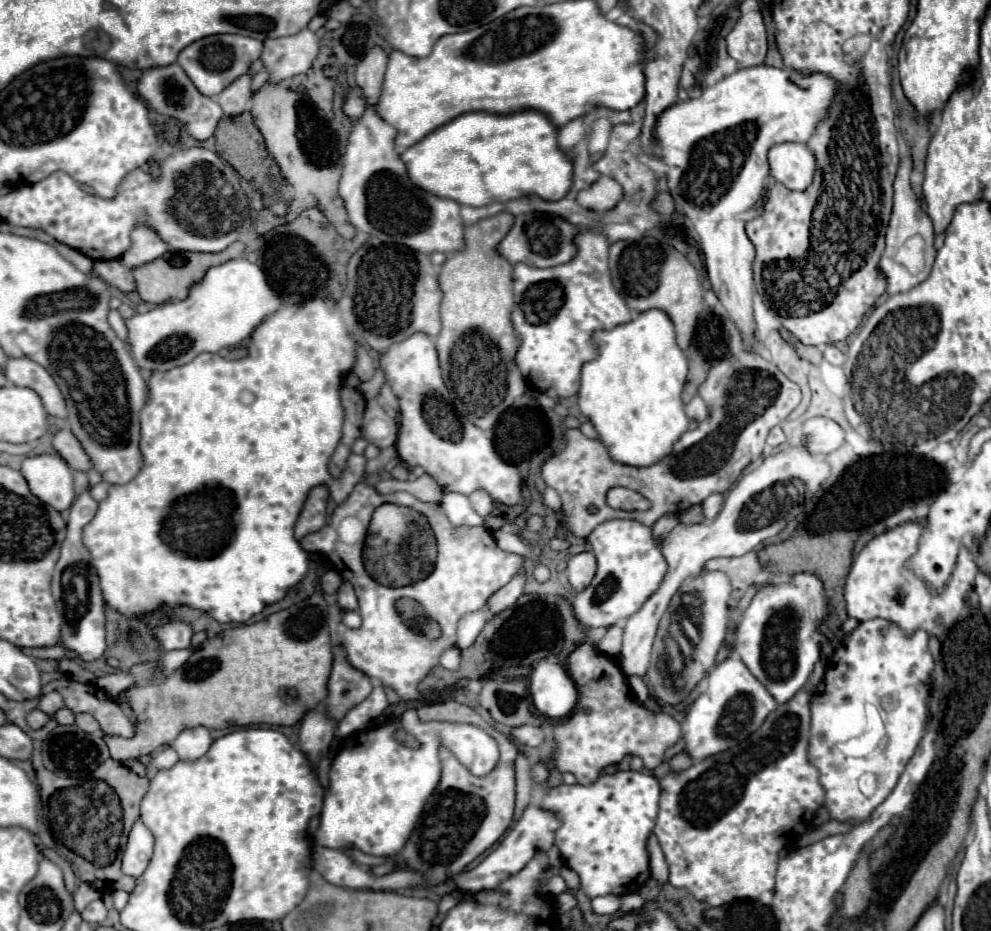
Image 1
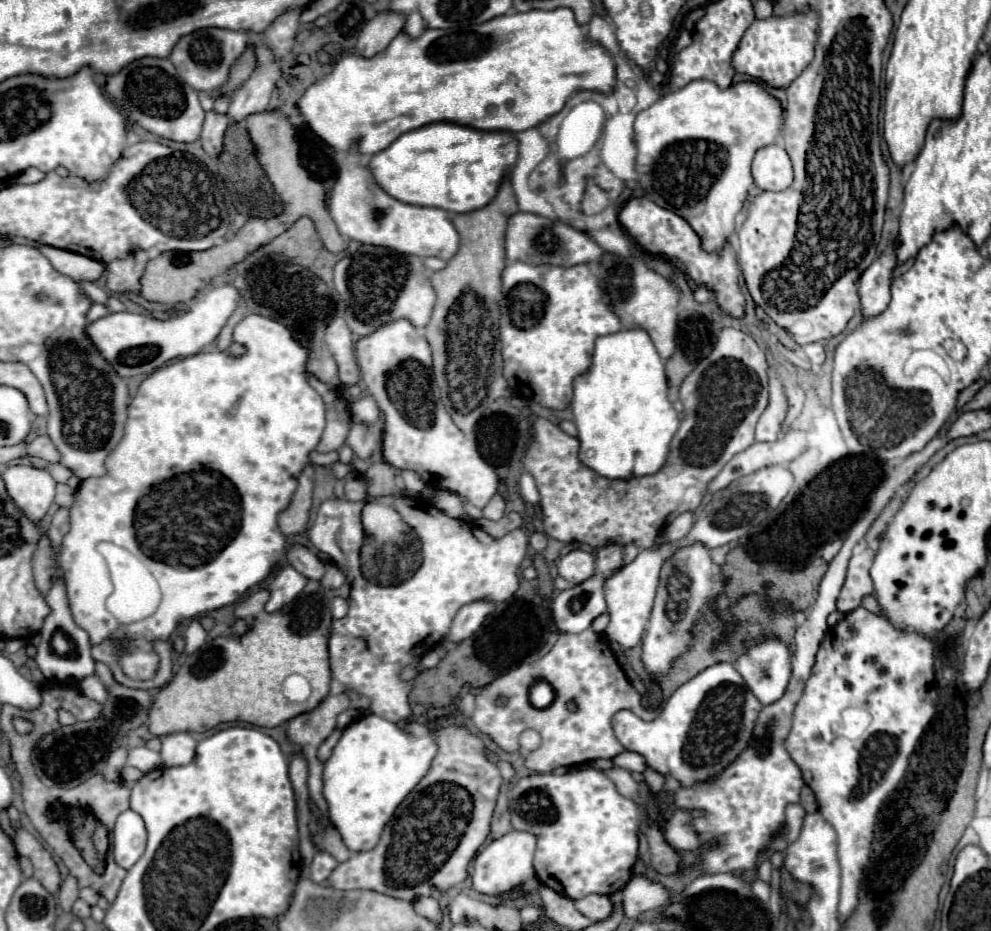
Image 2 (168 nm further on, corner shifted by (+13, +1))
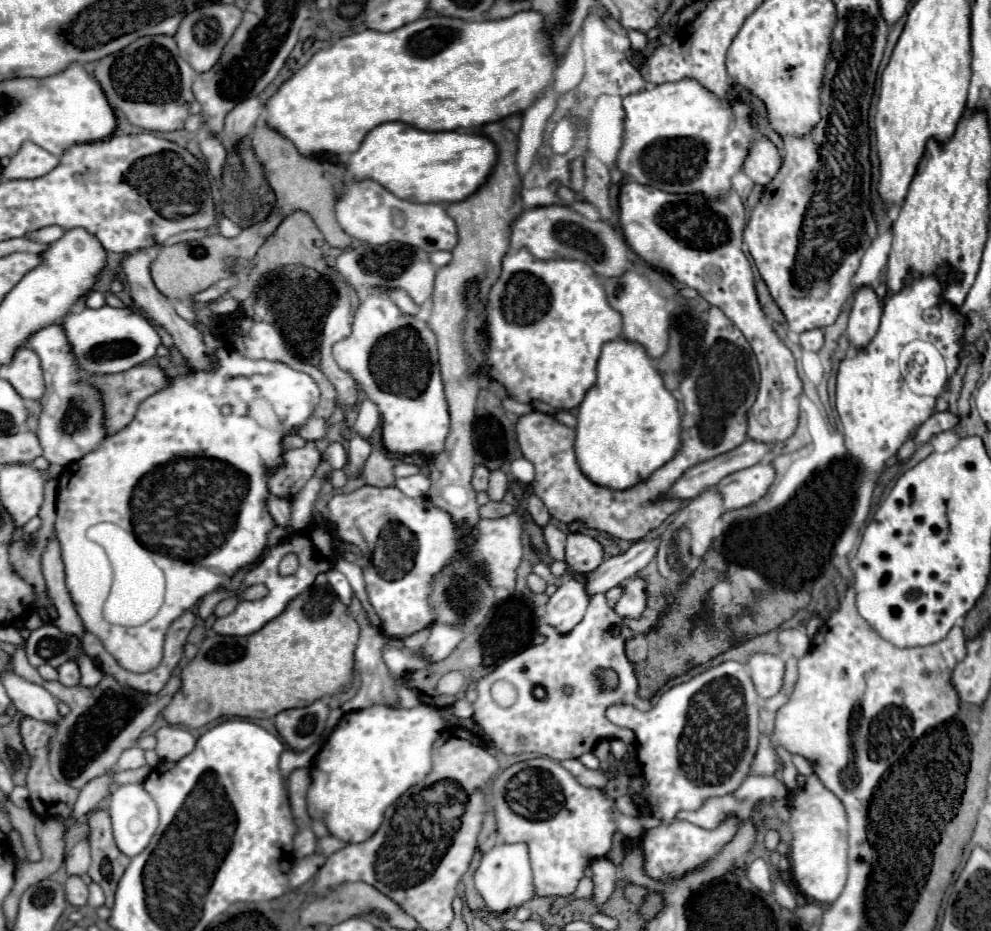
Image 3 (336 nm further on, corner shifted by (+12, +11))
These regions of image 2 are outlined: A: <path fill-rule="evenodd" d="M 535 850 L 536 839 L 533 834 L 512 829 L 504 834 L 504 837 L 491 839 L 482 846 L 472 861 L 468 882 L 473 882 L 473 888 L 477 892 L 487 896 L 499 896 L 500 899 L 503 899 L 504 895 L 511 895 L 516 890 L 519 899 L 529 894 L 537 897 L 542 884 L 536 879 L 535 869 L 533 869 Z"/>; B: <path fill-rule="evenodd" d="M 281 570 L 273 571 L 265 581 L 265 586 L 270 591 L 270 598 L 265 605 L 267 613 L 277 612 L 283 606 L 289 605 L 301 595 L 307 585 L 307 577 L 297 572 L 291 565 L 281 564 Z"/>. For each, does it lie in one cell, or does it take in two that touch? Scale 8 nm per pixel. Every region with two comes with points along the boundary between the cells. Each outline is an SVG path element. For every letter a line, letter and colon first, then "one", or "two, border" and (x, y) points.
A: one
B: one

